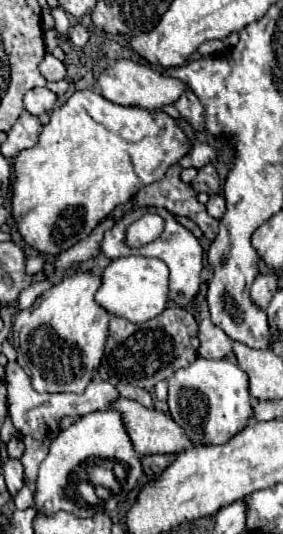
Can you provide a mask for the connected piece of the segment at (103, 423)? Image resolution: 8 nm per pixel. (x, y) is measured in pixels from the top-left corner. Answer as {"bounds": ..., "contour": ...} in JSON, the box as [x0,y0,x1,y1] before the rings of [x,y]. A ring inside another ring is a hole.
{"bounds":[35,408,135,518],"contour":[[[109,408],[81,416],[75,424],[67,430],[61,430],[59,436],[53,440],[47,458],[39,468],[39,478],[35,484],[35,508],[41,514],[55,514],[55,512],[73,512],[79,518],[88,518],[96,514],[95,508],[83,508],[77,500],[69,494],[69,474],[77,468],[77,452],[135,452],[133,442],[125,430],[123,414]],[[107,442],[107,444],[101,444]]]}

